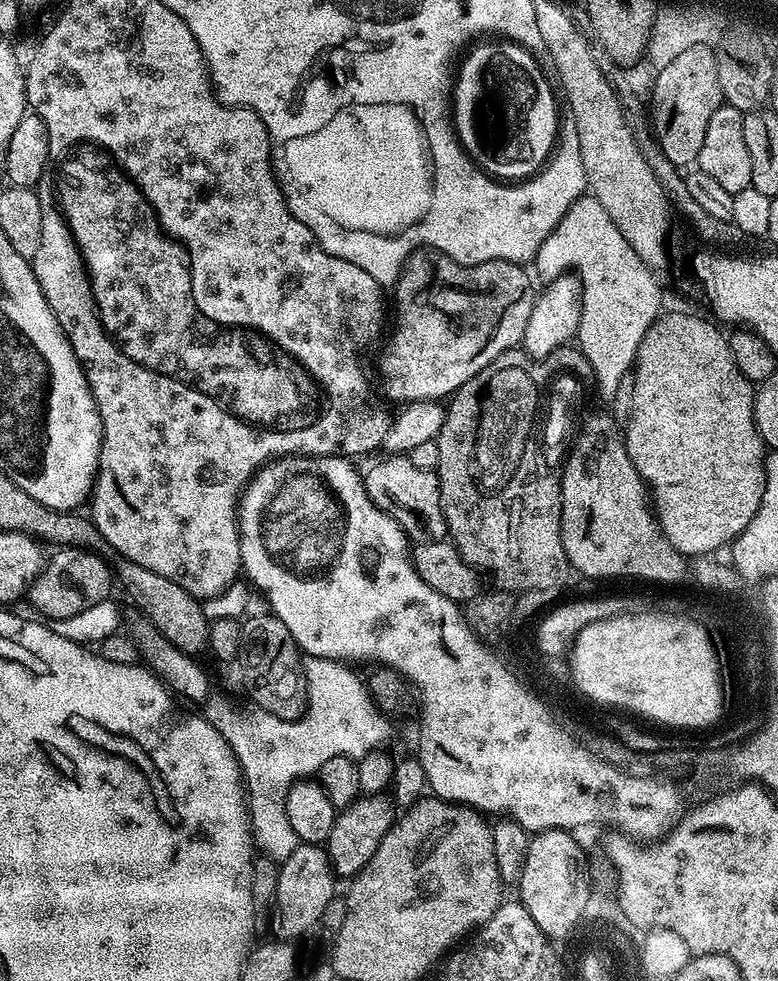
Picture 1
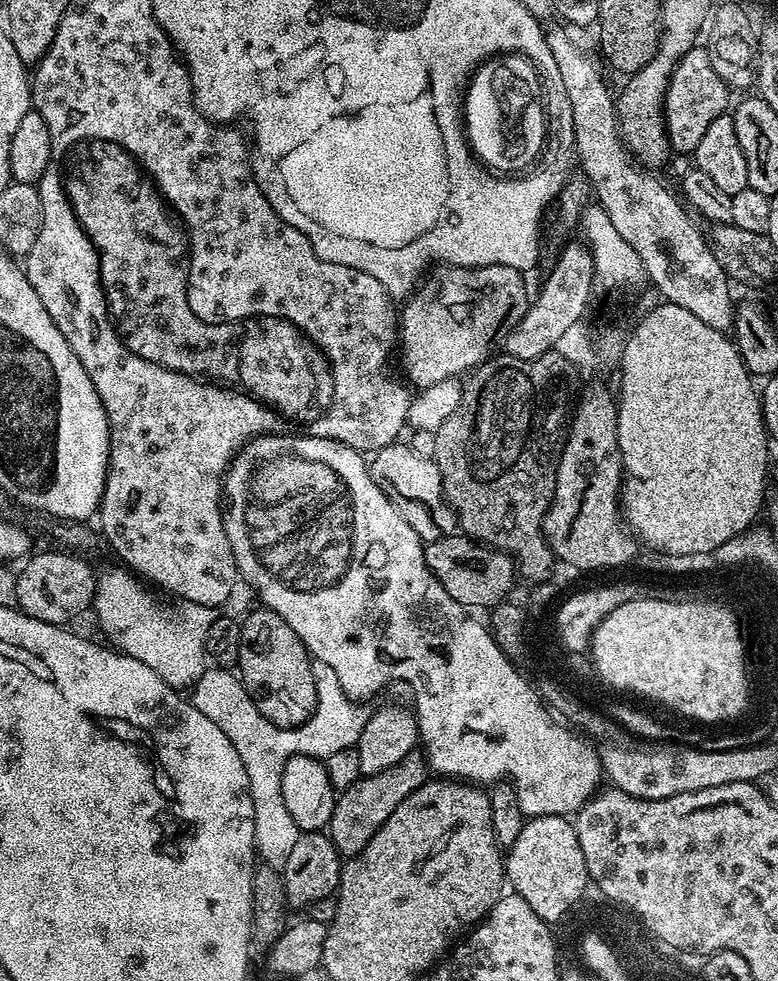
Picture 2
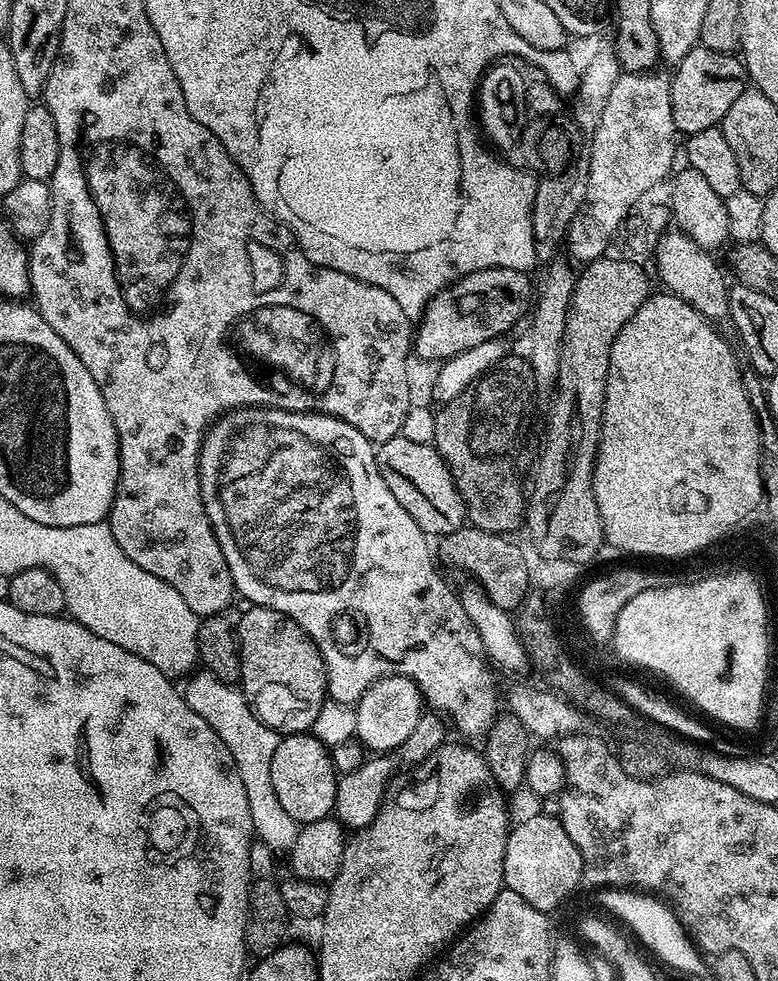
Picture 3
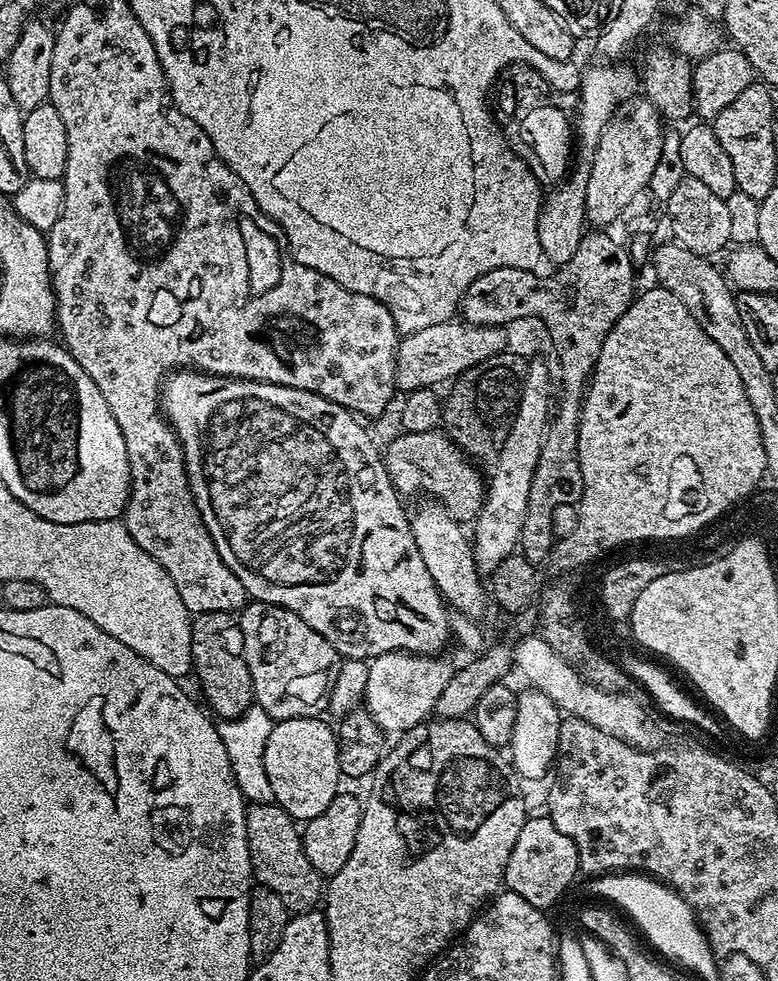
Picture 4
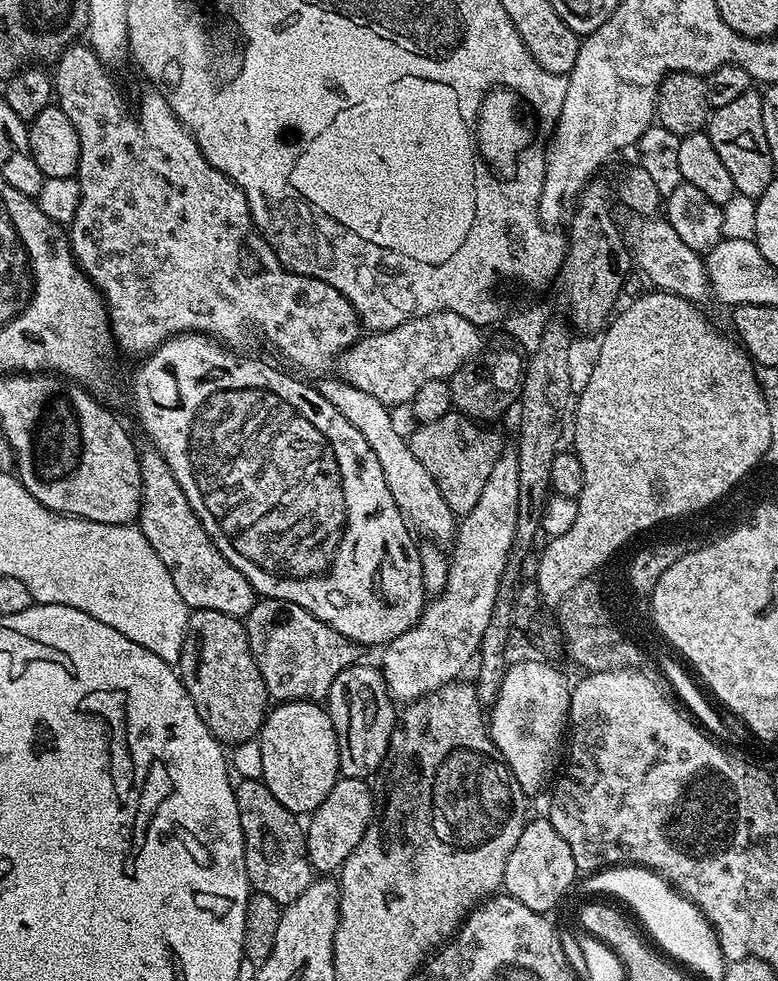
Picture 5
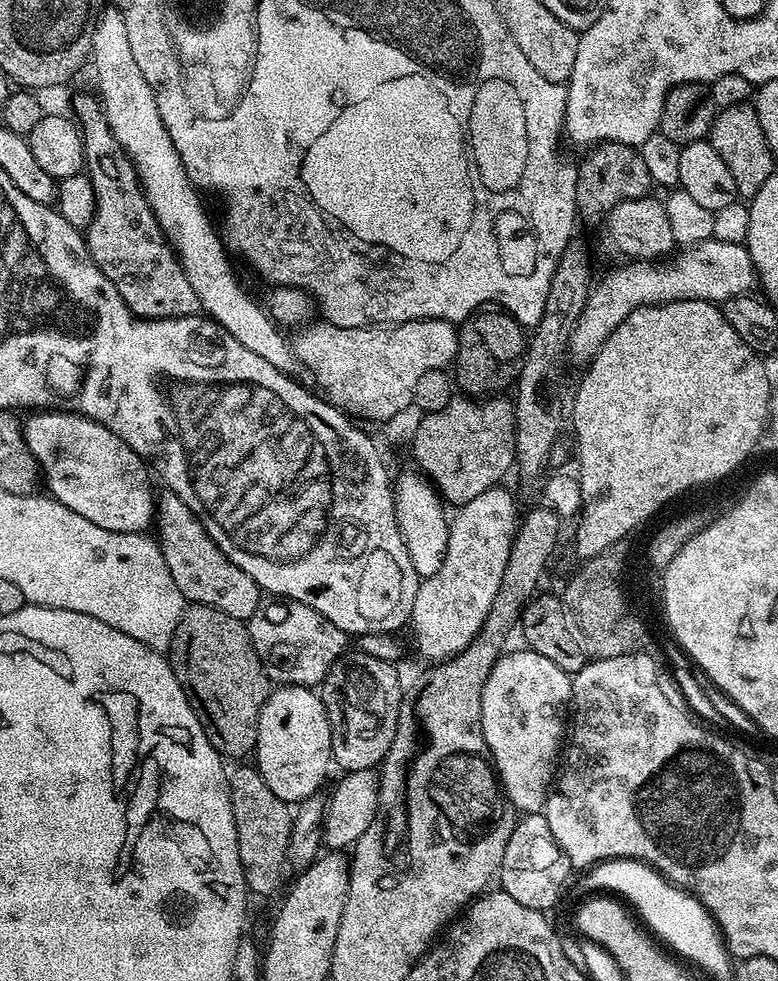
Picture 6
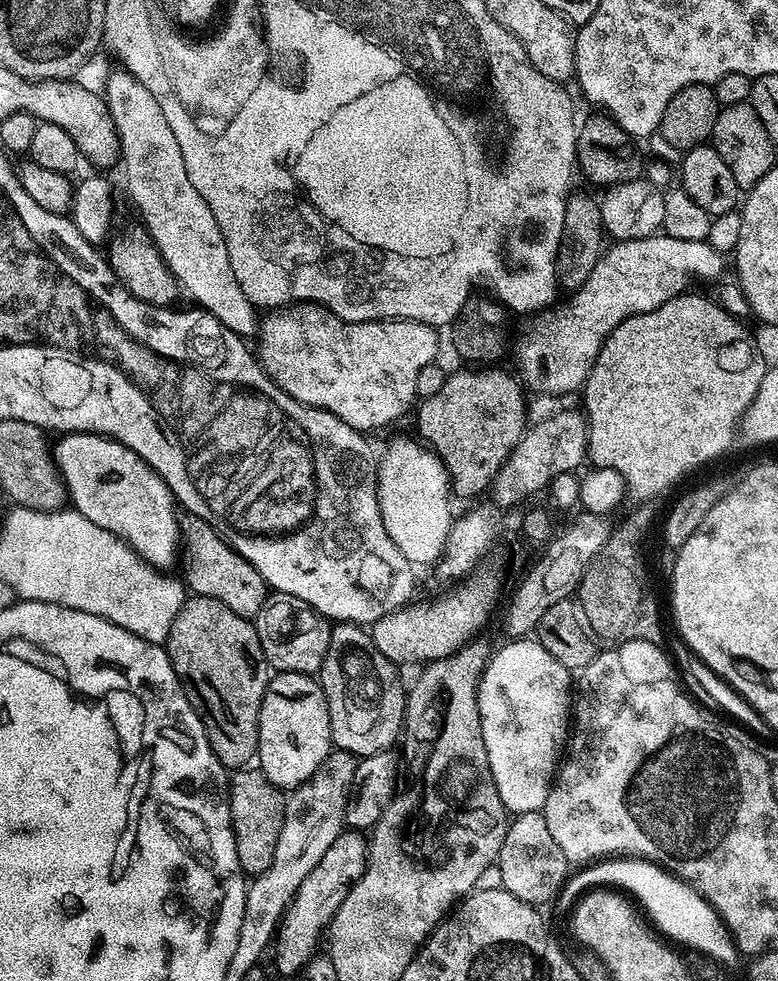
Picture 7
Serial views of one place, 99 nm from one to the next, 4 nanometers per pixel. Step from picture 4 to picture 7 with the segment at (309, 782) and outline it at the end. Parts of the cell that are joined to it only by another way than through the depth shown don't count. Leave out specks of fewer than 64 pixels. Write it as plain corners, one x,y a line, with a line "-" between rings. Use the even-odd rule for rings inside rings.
276,672
268,681
268,689
264,692
260,707
259,771
264,773
264,777
274,787
281,790
293,790
300,784
306,783
315,774
333,748
328,703
319,683
311,675
303,672

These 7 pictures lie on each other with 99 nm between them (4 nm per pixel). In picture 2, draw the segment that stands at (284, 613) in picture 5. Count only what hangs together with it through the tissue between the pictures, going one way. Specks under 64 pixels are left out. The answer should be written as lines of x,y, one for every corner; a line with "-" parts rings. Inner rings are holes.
267,610
259,611
243,617
240,625
238,675
256,709
271,724
277,724
279,728
296,728
306,723
316,710
314,660
309,656
307,646
290,626
286,626
282,617

